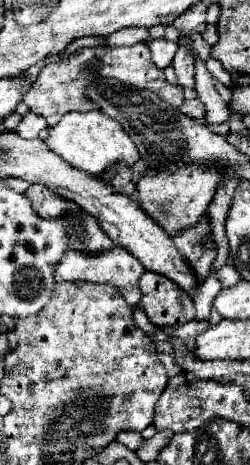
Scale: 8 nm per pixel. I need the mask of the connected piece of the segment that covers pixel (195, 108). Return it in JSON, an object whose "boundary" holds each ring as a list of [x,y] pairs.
{"boundary":[[[191,99],[191,101],[183,101],[183,105],[179,105],[179,111],[191,119],[203,119],[205,115],[205,107],[199,99]]]}

